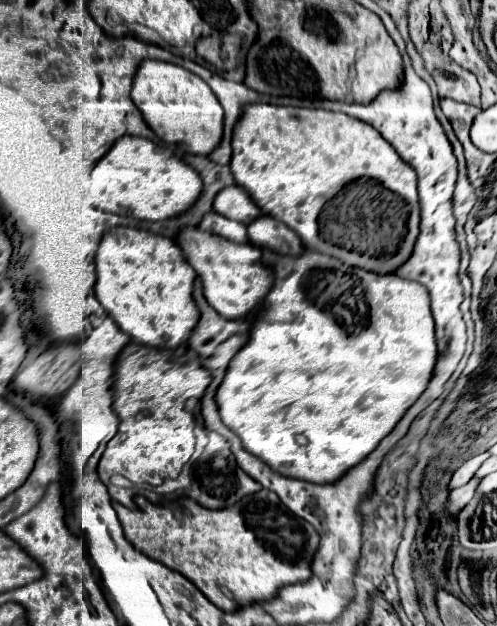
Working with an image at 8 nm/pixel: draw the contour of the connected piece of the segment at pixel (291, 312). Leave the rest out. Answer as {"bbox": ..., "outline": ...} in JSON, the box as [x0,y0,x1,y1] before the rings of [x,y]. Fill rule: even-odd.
{"bbox":[216,250,436,484],"outline":[[[304,250],[304,254],[300,254],[292,264],[284,266],[282,262],[282,270],[276,270],[274,274],[276,274],[274,288],[264,298],[258,310],[258,316],[250,332],[250,342],[246,342],[246,346],[242,346],[242,350],[230,362],[226,378],[218,388],[216,402],[220,408],[220,418],[242,440],[244,450],[266,462],[274,472],[298,480],[308,480],[314,484],[334,484],[350,468],[358,466],[380,444],[380,440],[394,430],[398,420],[426,390],[436,364],[436,338],[434,338],[434,320],[430,312],[430,296],[426,294],[424,286],[418,286],[416,282],[406,282],[396,274],[380,276],[380,274],[370,274],[366,270],[354,270],[352,266],[344,266],[336,258],[326,258],[326,254],[314,254],[310,250]],[[298,434],[308,438],[306,446],[298,446],[296,442]]]}

